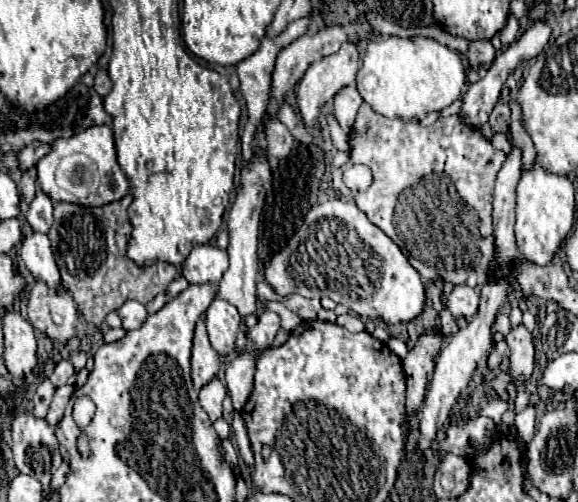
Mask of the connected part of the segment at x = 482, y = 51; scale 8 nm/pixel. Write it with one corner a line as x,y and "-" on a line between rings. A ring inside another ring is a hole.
482,40
482,42
474,42
472,44
472,56
482,58
482,66
488,68
496,58
496,50
488,40

